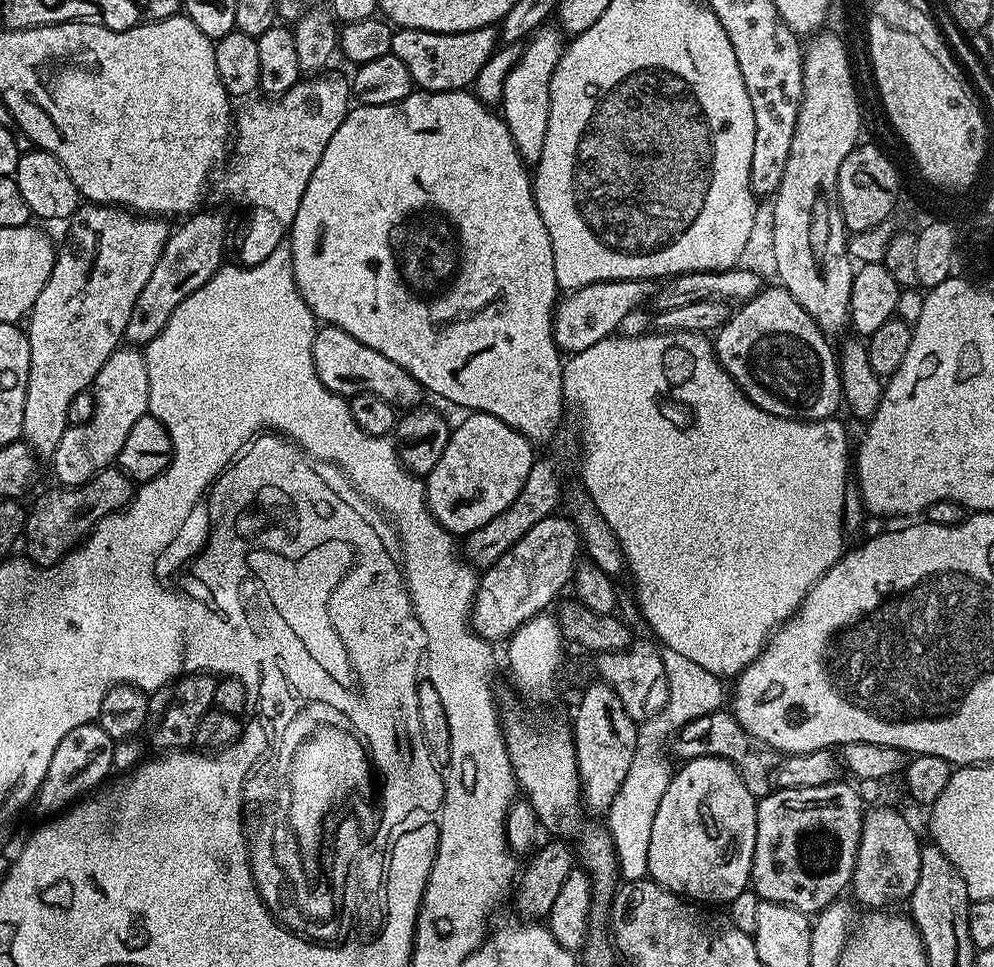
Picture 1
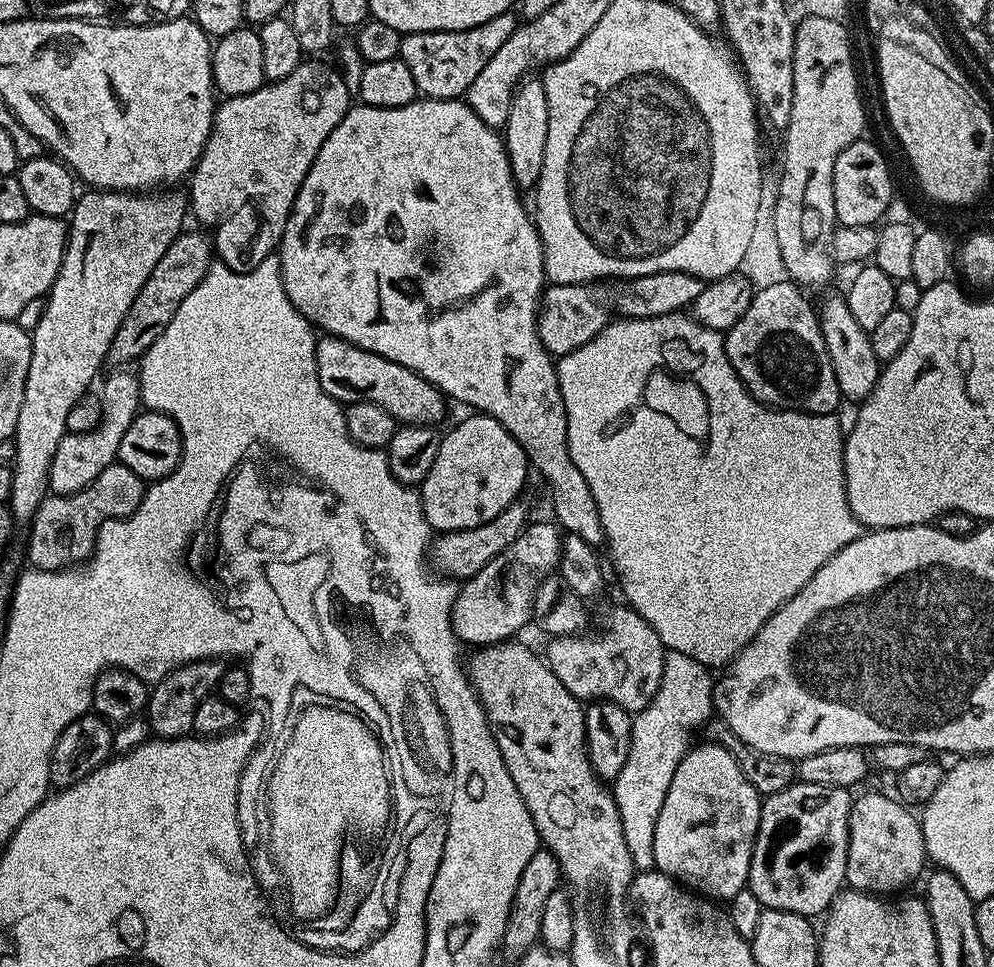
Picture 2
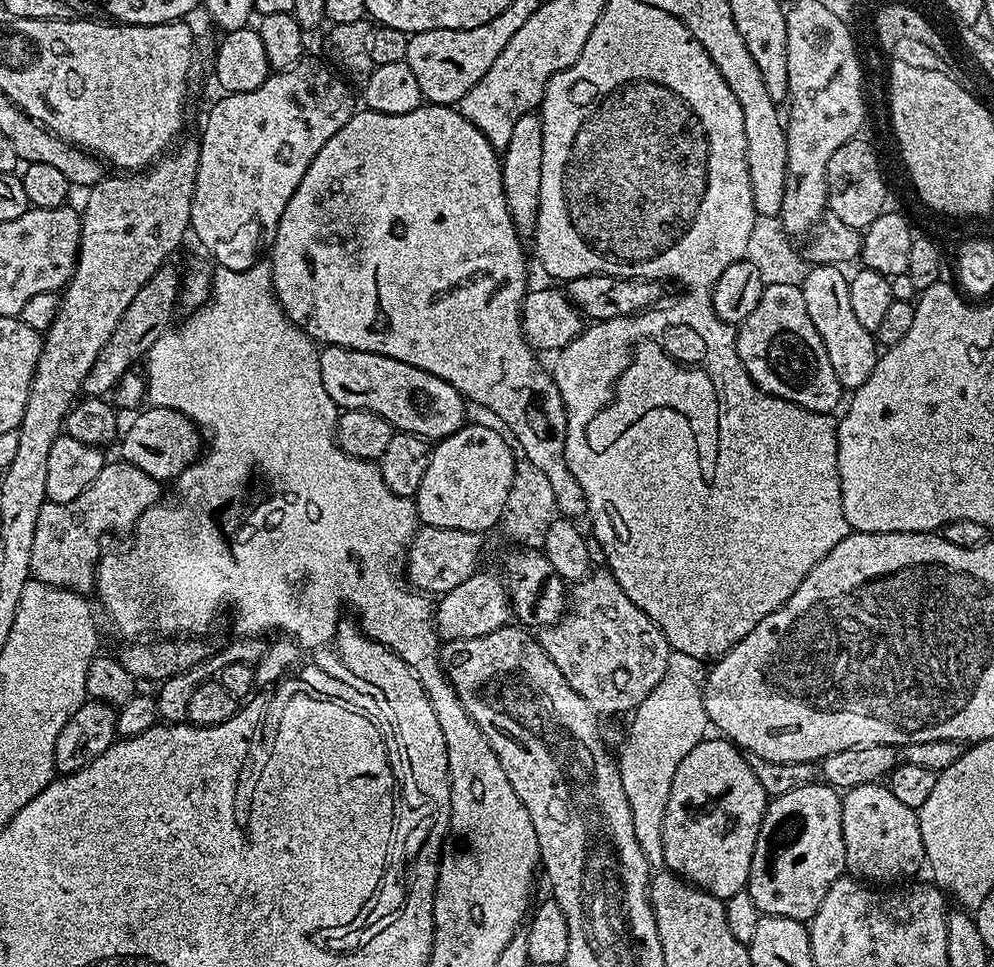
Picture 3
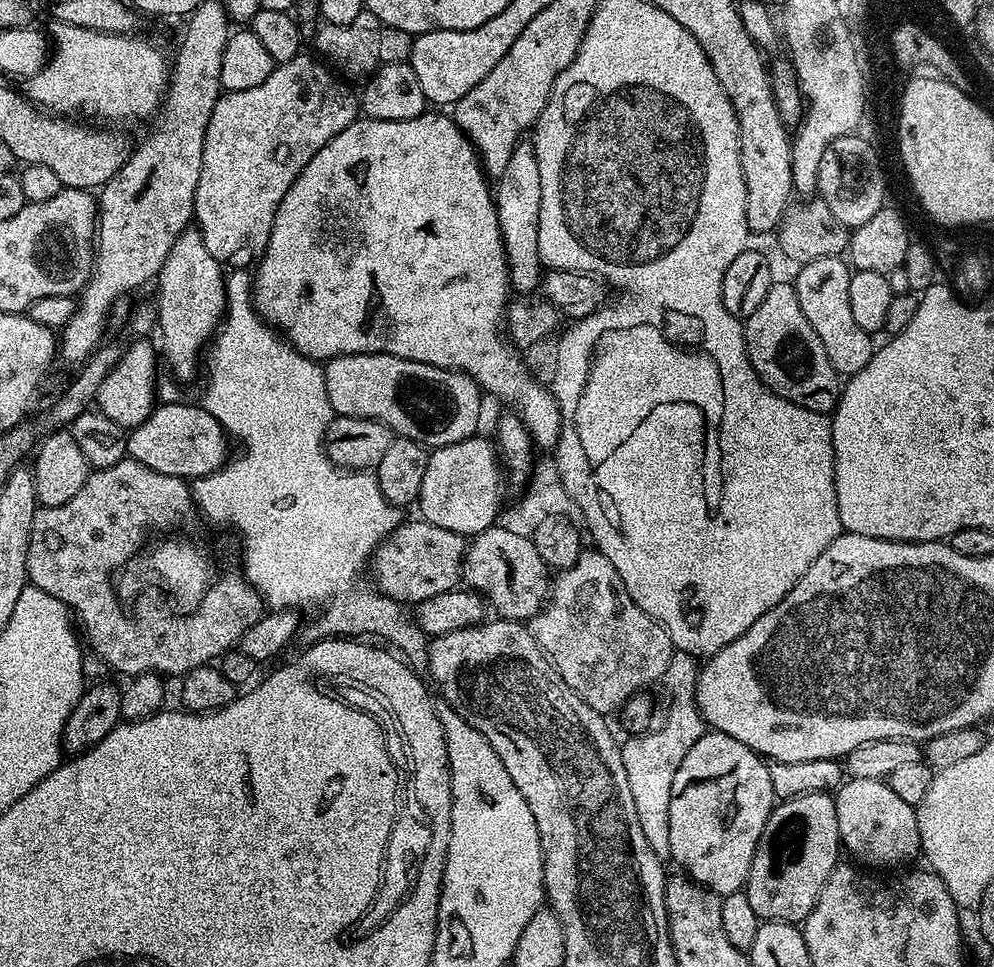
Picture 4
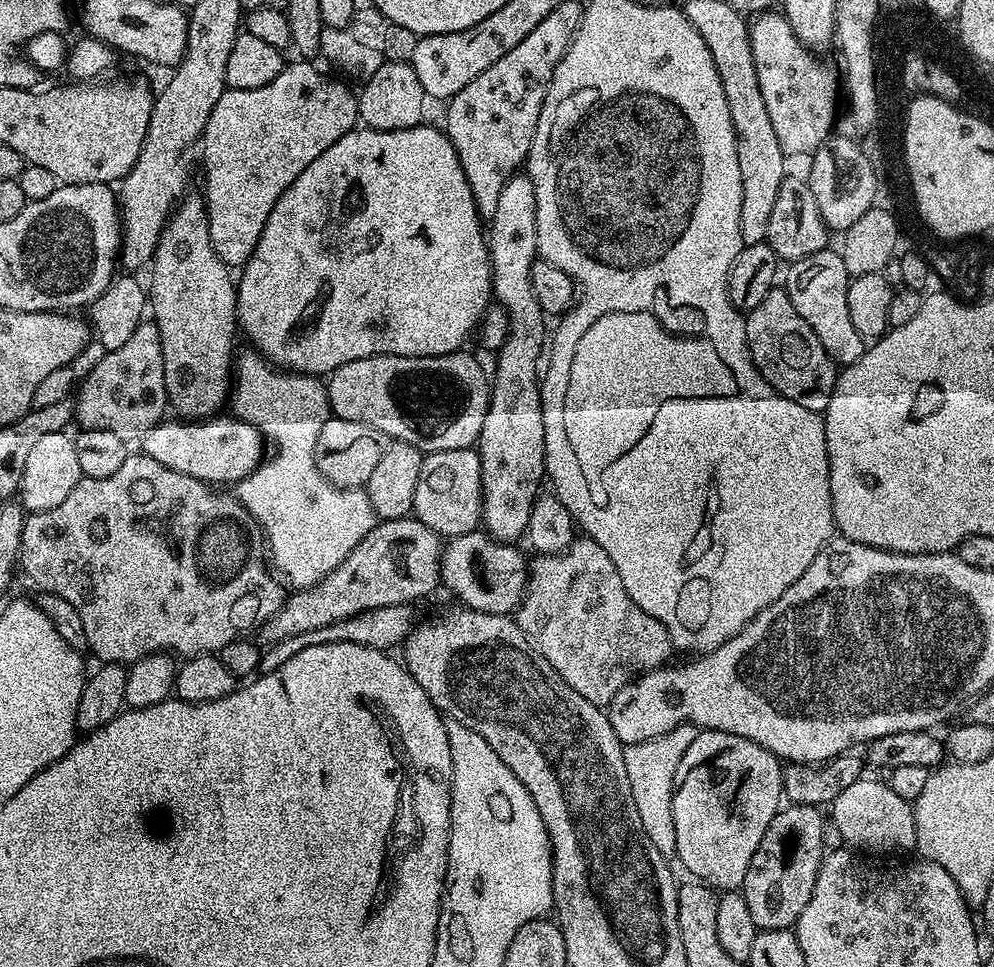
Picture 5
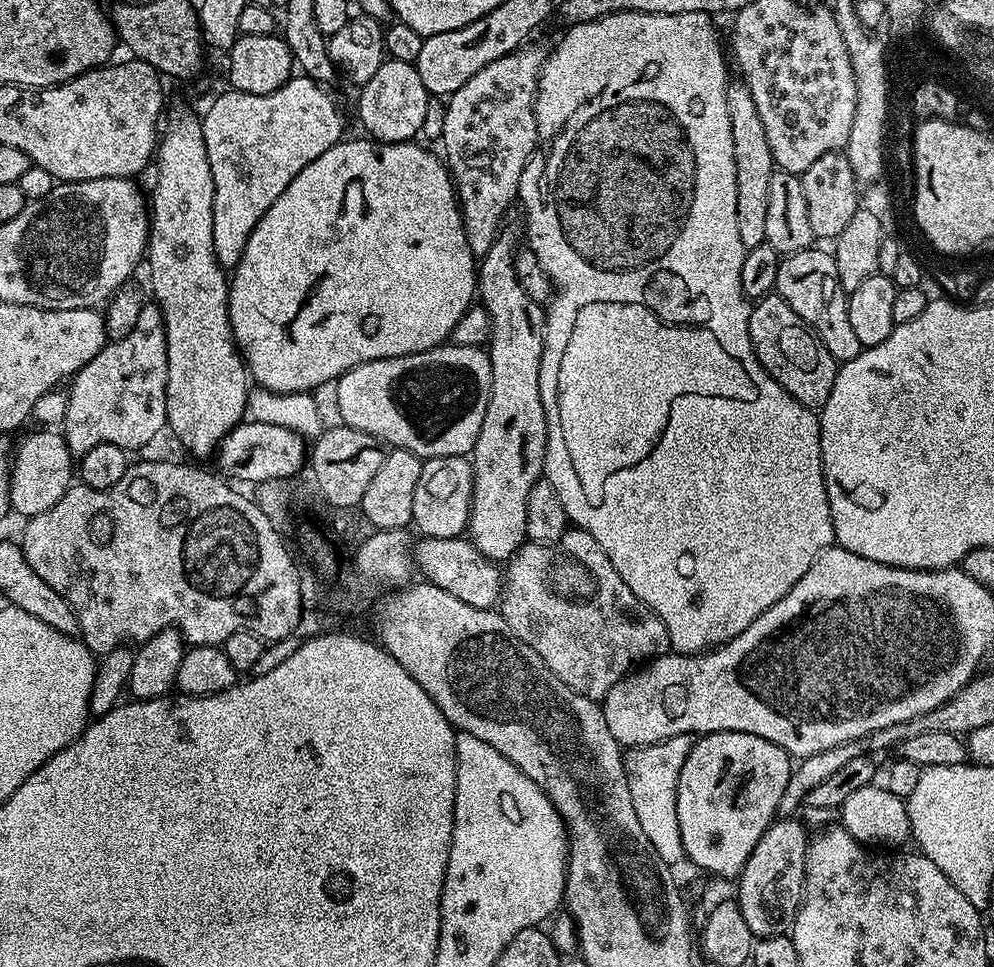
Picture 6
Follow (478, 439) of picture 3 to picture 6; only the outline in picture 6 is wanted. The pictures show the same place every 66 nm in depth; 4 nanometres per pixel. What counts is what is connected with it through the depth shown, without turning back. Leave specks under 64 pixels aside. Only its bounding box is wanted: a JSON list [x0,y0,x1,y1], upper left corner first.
[412,456,472,537]

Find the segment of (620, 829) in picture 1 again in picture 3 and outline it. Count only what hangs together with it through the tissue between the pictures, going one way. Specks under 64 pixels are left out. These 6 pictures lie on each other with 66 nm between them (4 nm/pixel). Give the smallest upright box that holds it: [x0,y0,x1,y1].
[618,651,710,870]

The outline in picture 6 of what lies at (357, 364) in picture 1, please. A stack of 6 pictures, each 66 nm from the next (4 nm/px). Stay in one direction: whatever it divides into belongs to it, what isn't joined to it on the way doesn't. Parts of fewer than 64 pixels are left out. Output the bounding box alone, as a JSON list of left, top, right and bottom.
[335,342,490,456]

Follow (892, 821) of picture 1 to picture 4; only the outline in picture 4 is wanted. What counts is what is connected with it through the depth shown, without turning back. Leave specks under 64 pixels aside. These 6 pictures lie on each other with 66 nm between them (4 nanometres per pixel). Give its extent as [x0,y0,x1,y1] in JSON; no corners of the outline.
[833,778,920,866]

